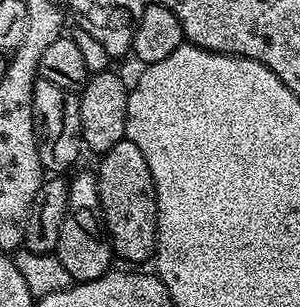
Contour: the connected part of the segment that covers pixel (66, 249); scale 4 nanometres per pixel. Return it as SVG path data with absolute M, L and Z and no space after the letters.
M96 172L81 173L74 181L68 182L69 210L63 219L63 227L59 231L56 257L67 267L72 280L90 281L99 279L110 272L112 261L115 261L113 243L105 230L105 216L99 199Z

